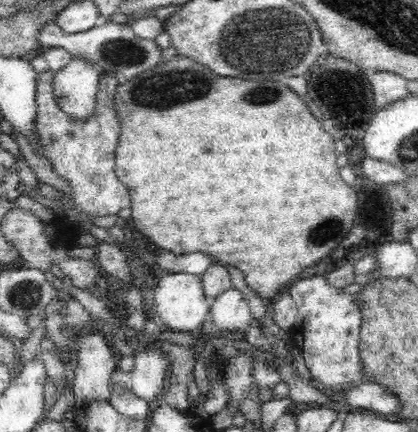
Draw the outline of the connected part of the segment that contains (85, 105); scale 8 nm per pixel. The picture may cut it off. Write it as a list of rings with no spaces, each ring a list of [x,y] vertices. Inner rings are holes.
[[[82,58],[72,59],[60,72],[53,74],[52,92],[59,109],[67,117],[85,120],[92,117],[102,72],[97,65]]]

